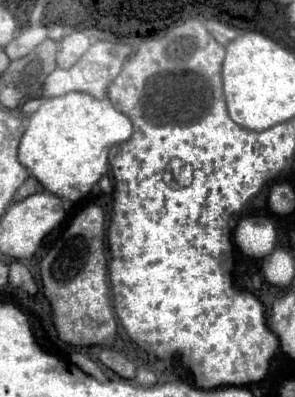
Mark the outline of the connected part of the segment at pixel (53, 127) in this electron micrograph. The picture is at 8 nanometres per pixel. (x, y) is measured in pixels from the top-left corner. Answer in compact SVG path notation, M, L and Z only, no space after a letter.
M70 92L42 102L28 118L18 146L18 160L52 194L68 200L86 198L108 170L108 150L132 136L128 116L118 112L108 98L96 100L82 92Z

